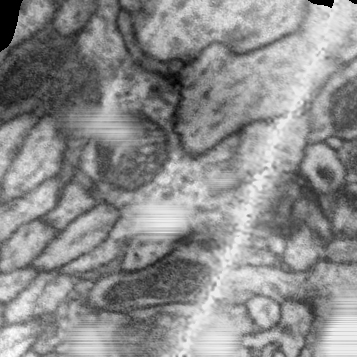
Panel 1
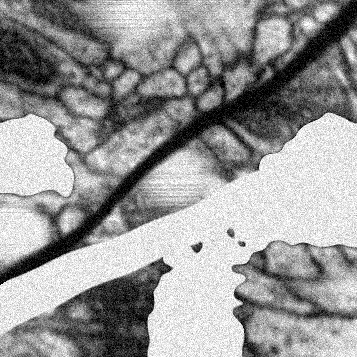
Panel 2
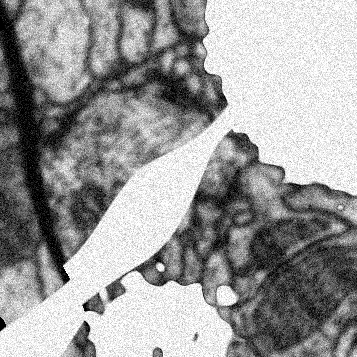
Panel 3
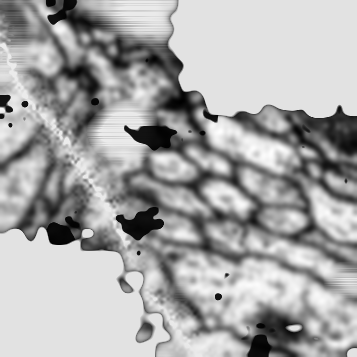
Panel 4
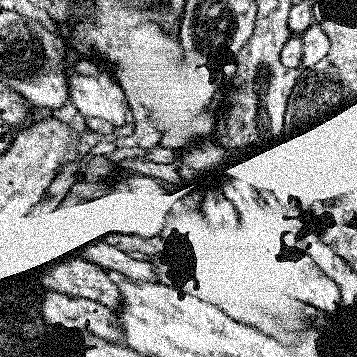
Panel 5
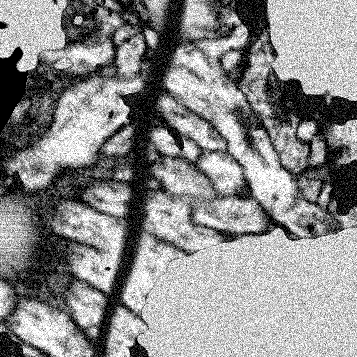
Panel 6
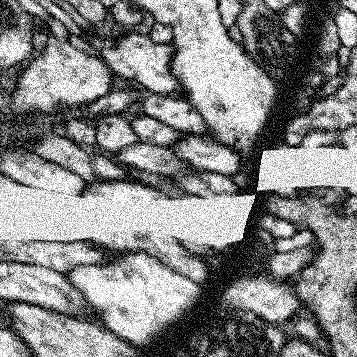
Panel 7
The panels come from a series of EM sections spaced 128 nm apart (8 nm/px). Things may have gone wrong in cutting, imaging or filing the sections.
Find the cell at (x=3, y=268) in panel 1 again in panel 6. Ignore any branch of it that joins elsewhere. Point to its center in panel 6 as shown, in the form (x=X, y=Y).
(x=179, y=177)

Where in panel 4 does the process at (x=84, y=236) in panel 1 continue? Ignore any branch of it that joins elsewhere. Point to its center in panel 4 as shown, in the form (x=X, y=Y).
(x=169, y=165)

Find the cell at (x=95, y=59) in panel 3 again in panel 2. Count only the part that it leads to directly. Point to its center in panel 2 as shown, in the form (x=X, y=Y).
(x=6, y=104)

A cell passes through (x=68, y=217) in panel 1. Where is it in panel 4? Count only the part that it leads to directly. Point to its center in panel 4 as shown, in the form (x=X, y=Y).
(x=184, y=199)

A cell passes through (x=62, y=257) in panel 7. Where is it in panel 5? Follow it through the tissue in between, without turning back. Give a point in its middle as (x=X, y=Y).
(x=83, y=279)

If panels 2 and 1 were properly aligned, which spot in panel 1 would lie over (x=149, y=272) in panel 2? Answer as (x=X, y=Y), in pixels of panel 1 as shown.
(x=118, y=112)

